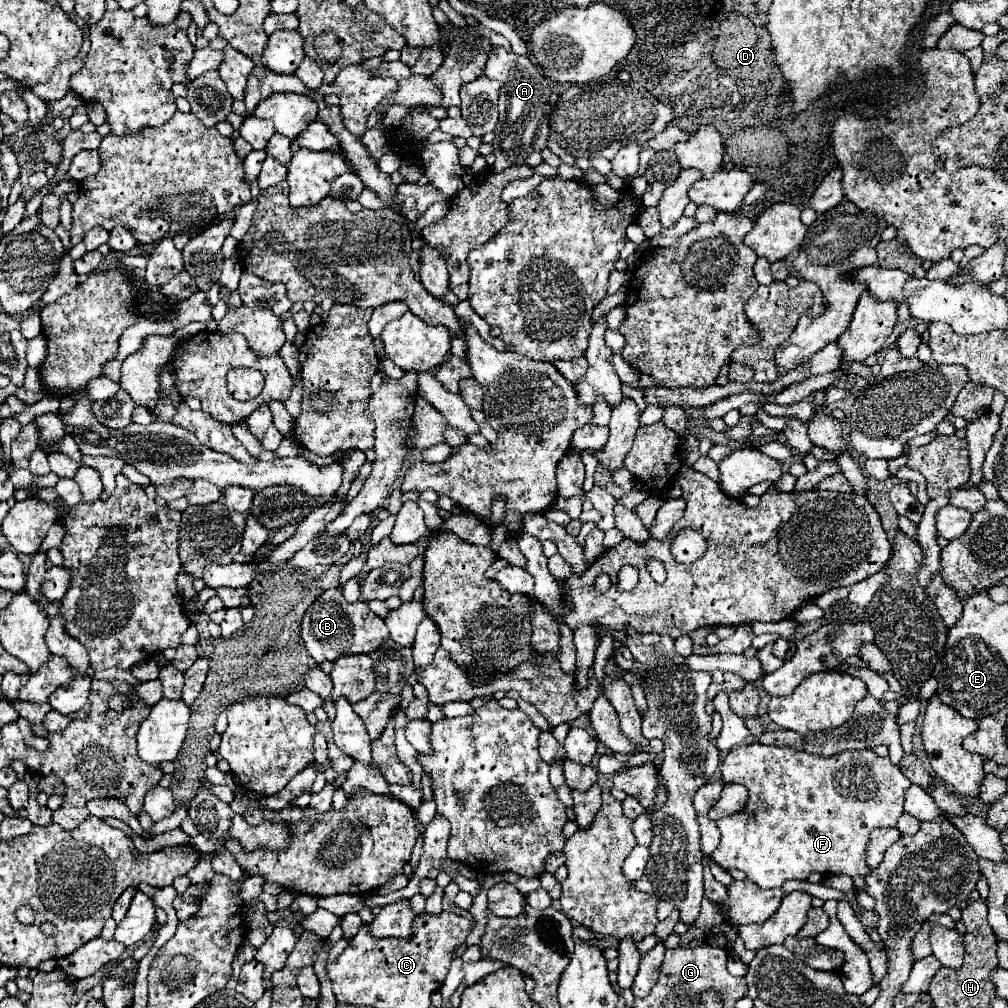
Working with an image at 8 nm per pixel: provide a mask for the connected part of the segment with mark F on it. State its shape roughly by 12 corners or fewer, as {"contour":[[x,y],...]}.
{"contour":[[746,744],[711,854],[760,888],[870,876],[912,784],[872,750]]}

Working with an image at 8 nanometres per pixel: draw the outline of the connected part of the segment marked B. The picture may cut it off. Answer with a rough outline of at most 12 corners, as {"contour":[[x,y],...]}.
{"contour":[[324,590],[300,638],[322,664],[370,654],[388,628],[366,602]]}

